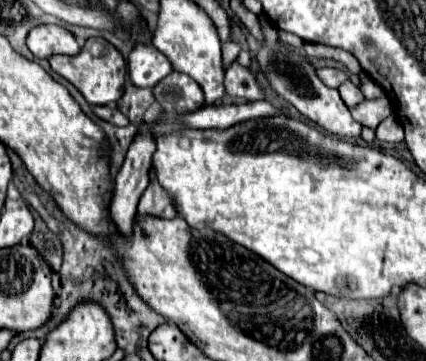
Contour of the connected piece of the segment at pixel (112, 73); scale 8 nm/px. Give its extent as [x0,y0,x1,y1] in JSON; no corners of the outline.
[50,45,126,105]

